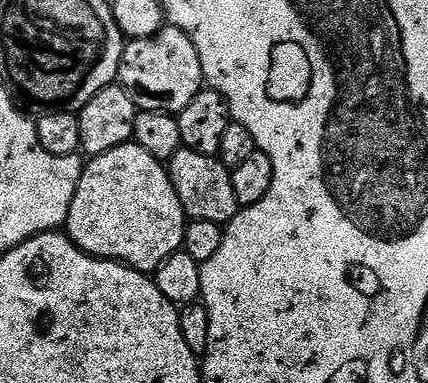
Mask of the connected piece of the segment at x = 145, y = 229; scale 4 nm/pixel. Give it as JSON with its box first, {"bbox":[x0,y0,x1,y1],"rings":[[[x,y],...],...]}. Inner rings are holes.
{"bbox":[64,142,188,273],"rings":[[[128,142],[120,145],[116,149],[108,149],[108,153],[93,156],[83,166],[82,176],[80,177],[80,185],[76,185],[76,197],[72,197],[72,205],[68,209],[68,217],[64,224],[65,234],[69,235],[81,251],[87,255],[94,255],[97,259],[114,259],[118,263],[124,263],[127,267],[136,269],[137,271],[145,271],[153,273],[157,271],[160,265],[164,265],[164,261],[168,261],[168,257],[172,257],[177,251],[182,250],[182,242],[184,241],[184,233],[186,232],[186,224],[188,216],[186,210],[180,205],[180,197],[176,193],[176,189],[170,180],[170,172],[164,166],[163,160],[152,157],[152,153],[148,153],[148,149],[144,149],[139,143]]]}

